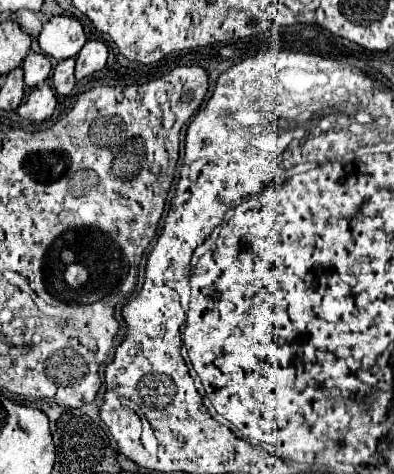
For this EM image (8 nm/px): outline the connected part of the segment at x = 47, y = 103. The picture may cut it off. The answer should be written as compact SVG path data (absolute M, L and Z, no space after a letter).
M42 82L36 88L32 88L28 98L18 106L18 114L30 122L42 122L52 116L54 108L56 108L56 96L52 88L46 82Z

